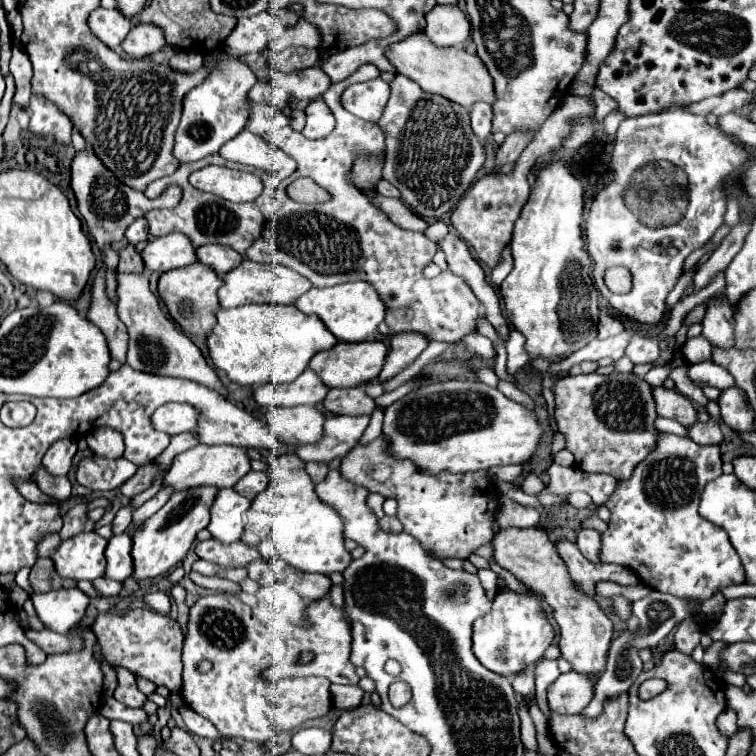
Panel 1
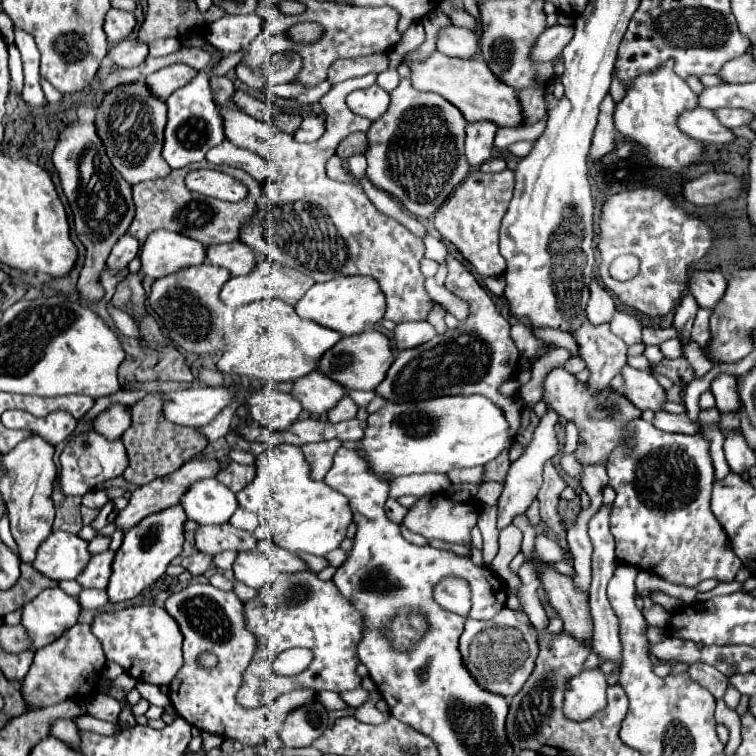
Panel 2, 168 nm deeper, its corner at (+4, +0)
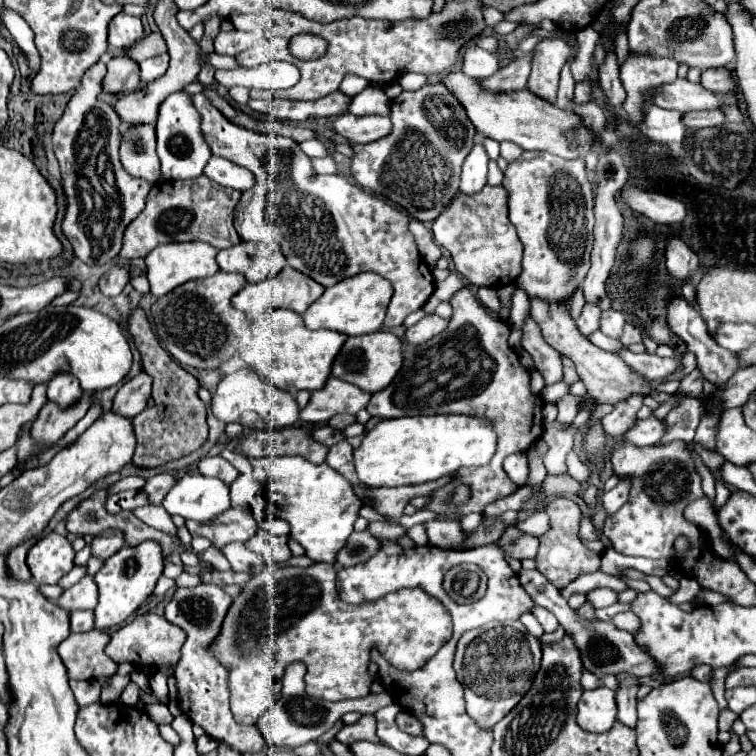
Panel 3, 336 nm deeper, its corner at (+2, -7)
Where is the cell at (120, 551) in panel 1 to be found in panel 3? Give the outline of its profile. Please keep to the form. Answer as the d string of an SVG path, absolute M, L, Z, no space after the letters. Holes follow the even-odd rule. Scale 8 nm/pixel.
M84 577L74 587L66 589L54 603L60 609L72 613L78 609L94 609L96 601L98 601L98 587L94 585L92 577Z

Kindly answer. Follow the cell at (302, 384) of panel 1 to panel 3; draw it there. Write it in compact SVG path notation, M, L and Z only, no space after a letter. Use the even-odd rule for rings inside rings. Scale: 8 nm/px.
M330 377L328 385L312 391L310 403L300 411L300 419L306 423L326 423L332 415L338 413L356 415L360 409L366 409L370 397L372 395L362 391L360 387Z

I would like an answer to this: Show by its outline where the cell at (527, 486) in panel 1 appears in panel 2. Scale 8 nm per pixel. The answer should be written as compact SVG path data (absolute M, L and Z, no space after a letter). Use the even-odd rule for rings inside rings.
M539 535L535 538L535 548L538 558L541 560L544 560L546 562L565 562L568 564L571 564L571 562L568 562L568 558L566 558L566 552L564 552L557 544L557 542L553 539L547 538L547 536Z

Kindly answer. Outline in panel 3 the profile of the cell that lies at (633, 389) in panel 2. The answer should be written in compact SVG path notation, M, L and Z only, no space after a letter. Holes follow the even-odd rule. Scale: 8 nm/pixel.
M530 297L530 317L540 325L544 339L562 355L574 361L574 365L579 373L580 380L584 383L587 393L594 397L598 403L614 403L626 397L626 393L646 393L650 395L648 379L636 377L630 373L630 369L620 367L622 359L614 353L608 353L596 345L592 345L576 327L572 315L570 315L570 303L550 303L538 297ZM606 381L610 381L610 389L606 387Z

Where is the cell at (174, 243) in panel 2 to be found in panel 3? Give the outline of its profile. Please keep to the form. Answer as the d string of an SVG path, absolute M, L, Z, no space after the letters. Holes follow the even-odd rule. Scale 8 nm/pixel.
M192 241L192 243L170 243L170 245L158 245L148 257L146 257L146 277L150 281L150 293L154 297L162 297L166 293L170 293L172 289L176 289L178 285L192 281L192 279L200 279L200 277L210 277L214 273L220 271L218 263L216 263L216 253L218 249L214 249L208 243L202 241Z

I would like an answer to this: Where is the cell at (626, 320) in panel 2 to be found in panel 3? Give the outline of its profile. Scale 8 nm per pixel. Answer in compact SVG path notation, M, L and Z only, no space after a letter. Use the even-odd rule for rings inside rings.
M606 309L606 311L602 311L602 317L600 317L600 331L608 337L618 339L618 333L622 333L624 323L626 321L624 321L624 315L620 311Z

